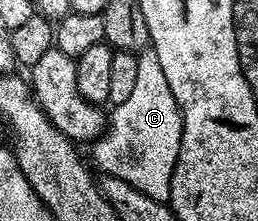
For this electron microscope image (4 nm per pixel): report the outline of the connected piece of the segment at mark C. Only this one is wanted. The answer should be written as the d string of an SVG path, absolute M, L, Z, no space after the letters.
M145 48L138 54L138 77L134 83L131 95L122 104L112 106L110 117L107 119L104 133L91 143L91 161L96 161L95 169L101 175L109 174L118 180L126 180L138 192L146 192L159 202L168 202L170 196L170 180L174 176L174 164L178 160L178 152L182 144L182 128L184 116L180 113L178 104L174 100L174 92L170 92L170 84L166 84L166 76L162 72L162 64L158 64L158 56L152 49Z

